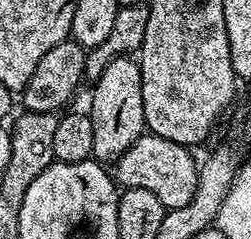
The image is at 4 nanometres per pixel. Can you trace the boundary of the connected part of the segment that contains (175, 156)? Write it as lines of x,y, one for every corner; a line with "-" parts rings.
145,132
114,163
114,177
124,189
146,187
146,191
154,191
162,199
165,210
185,207
198,187
198,161
192,158
192,153
189,146
170,143
170,139

